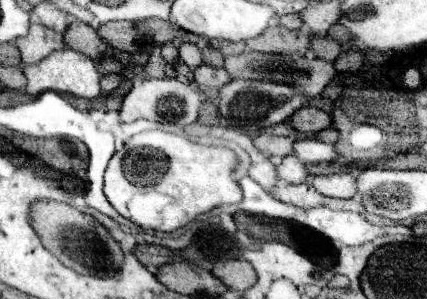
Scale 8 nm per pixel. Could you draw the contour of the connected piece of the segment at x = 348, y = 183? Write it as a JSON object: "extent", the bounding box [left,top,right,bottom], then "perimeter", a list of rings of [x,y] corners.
{"extent":[310,174,356,198],"perimeter":[[[328,174],[328,176],[314,176],[310,182],[322,196],[332,198],[352,198],[356,194],[354,176],[350,174]]]}

